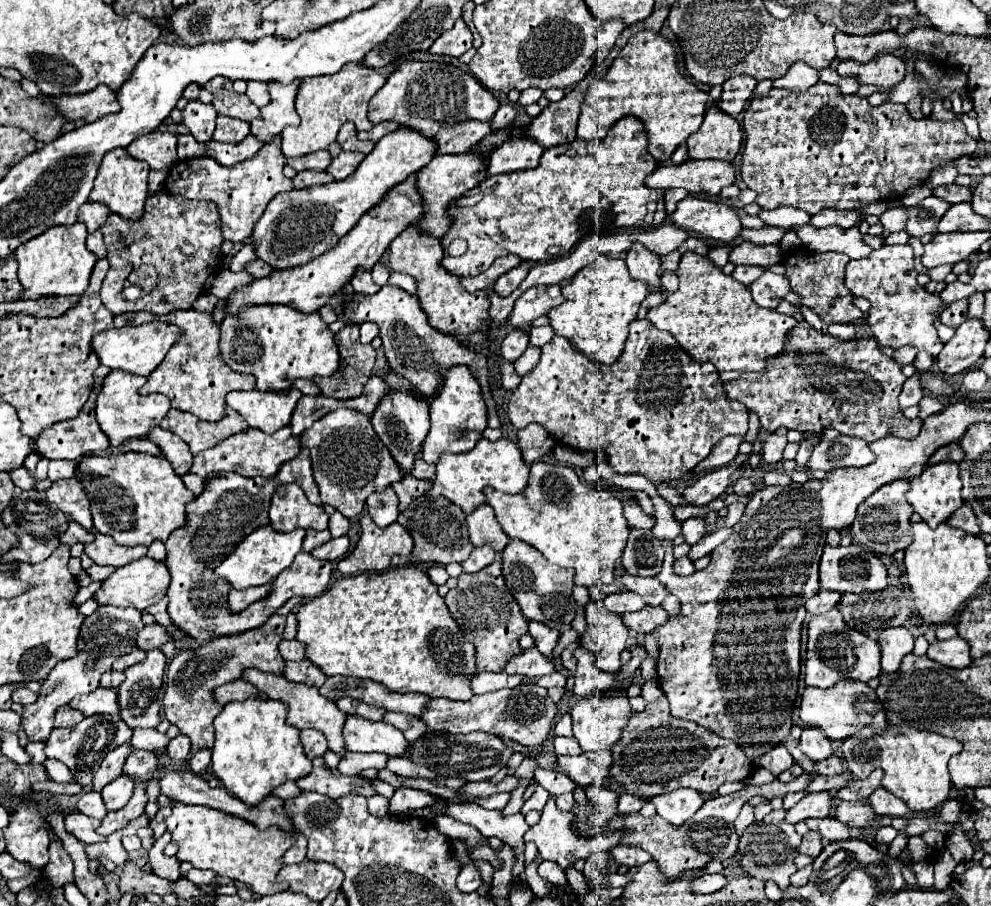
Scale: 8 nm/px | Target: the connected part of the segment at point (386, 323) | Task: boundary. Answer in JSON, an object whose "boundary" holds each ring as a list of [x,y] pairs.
{"boundary":[[[385,285],[375,295],[353,295],[351,303],[347,303],[347,309],[349,309],[349,313],[345,313],[345,317],[351,323],[373,321],[381,327],[381,339],[383,339],[389,369],[395,371],[399,377],[409,381],[409,391],[413,395],[431,399],[437,393],[439,385],[443,383],[441,379],[443,379],[447,369],[451,369],[455,365],[469,367],[473,377],[481,385],[481,393],[483,393],[483,399],[487,403],[489,427],[491,429],[499,427],[495,401],[493,401],[491,389],[489,389],[487,357],[465,347],[465,345],[461,345],[455,337],[445,335],[437,329],[431,329],[431,325],[427,323],[427,315],[423,313],[423,309],[419,309],[419,301],[417,301],[415,295],[409,295],[409,293],[405,293],[405,291],[401,291],[399,287],[393,287],[393,285]]]}

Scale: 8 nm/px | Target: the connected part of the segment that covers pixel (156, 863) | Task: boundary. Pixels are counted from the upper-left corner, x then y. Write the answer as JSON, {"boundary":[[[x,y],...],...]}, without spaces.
{"boundary":[[[168,831],[163,834],[161,839],[155,841],[155,845],[149,851],[149,865],[151,865],[151,869],[153,869],[155,875],[159,875],[159,877],[163,877],[163,879],[167,879],[167,881],[173,883],[173,881],[177,881],[181,877],[181,873],[179,873],[181,861],[177,857],[163,855],[163,849],[165,849],[165,845],[170,841],[171,835]]]}

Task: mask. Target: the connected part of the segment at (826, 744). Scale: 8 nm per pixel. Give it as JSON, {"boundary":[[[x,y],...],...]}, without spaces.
{"boundary":[[[805,727],[805,729],[803,729],[801,739],[799,739],[799,747],[801,747],[801,751],[803,751],[809,759],[813,759],[813,761],[827,759],[827,757],[833,753],[831,739],[825,737],[817,727]]]}

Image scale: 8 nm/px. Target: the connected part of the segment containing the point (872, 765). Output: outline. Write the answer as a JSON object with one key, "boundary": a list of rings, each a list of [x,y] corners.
{"boundary":[[[895,725],[879,731],[879,735],[875,735],[873,739],[861,739],[859,735],[855,735],[841,743],[845,765],[857,779],[867,779],[877,767],[883,769],[883,787],[901,801],[905,801],[907,807],[915,813],[933,811],[949,797],[951,779],[947,771],[947,761],[955,753],[961,753],[961,749],[963,745],[951,737],[903,729]]]}

